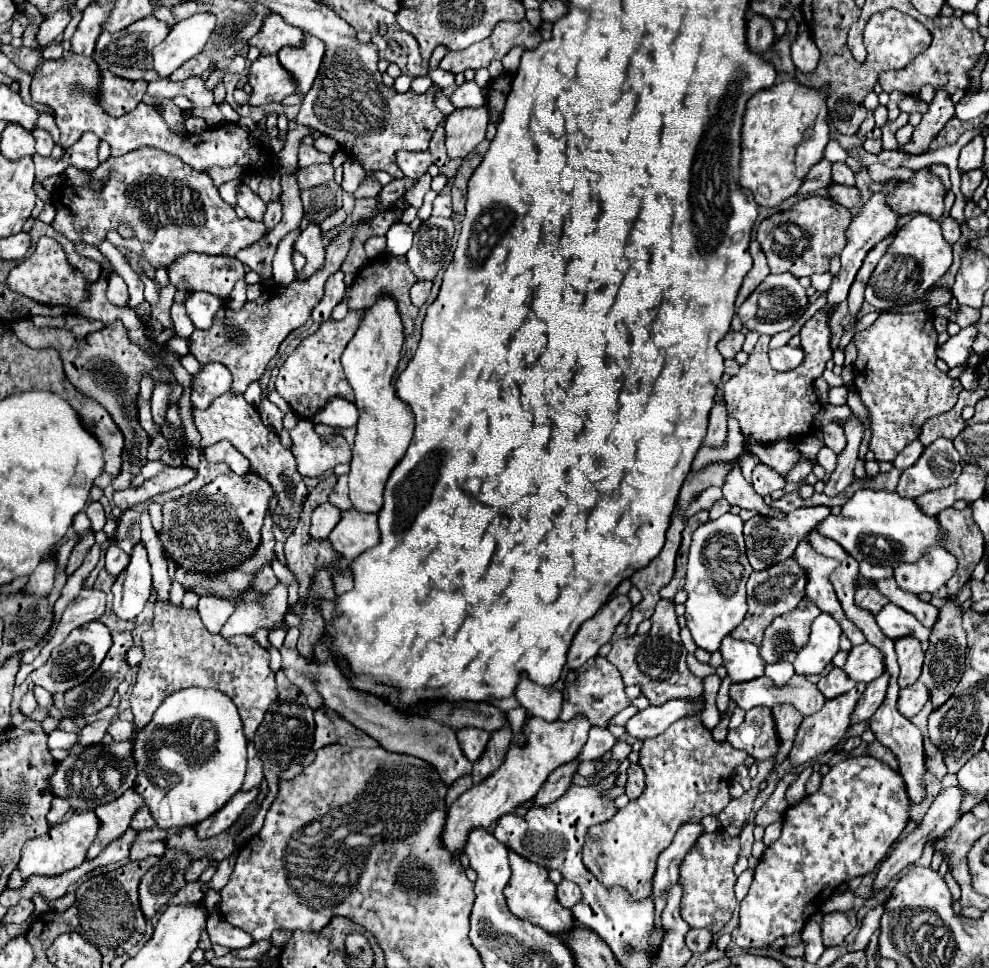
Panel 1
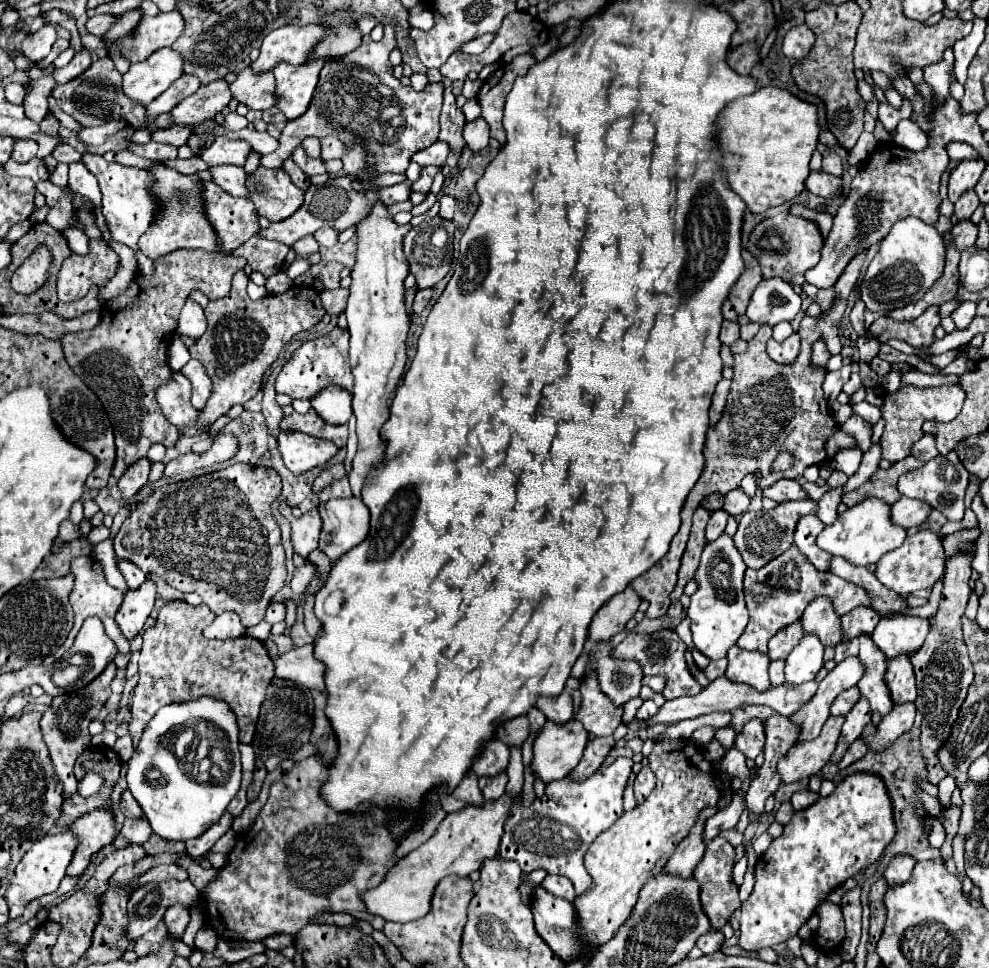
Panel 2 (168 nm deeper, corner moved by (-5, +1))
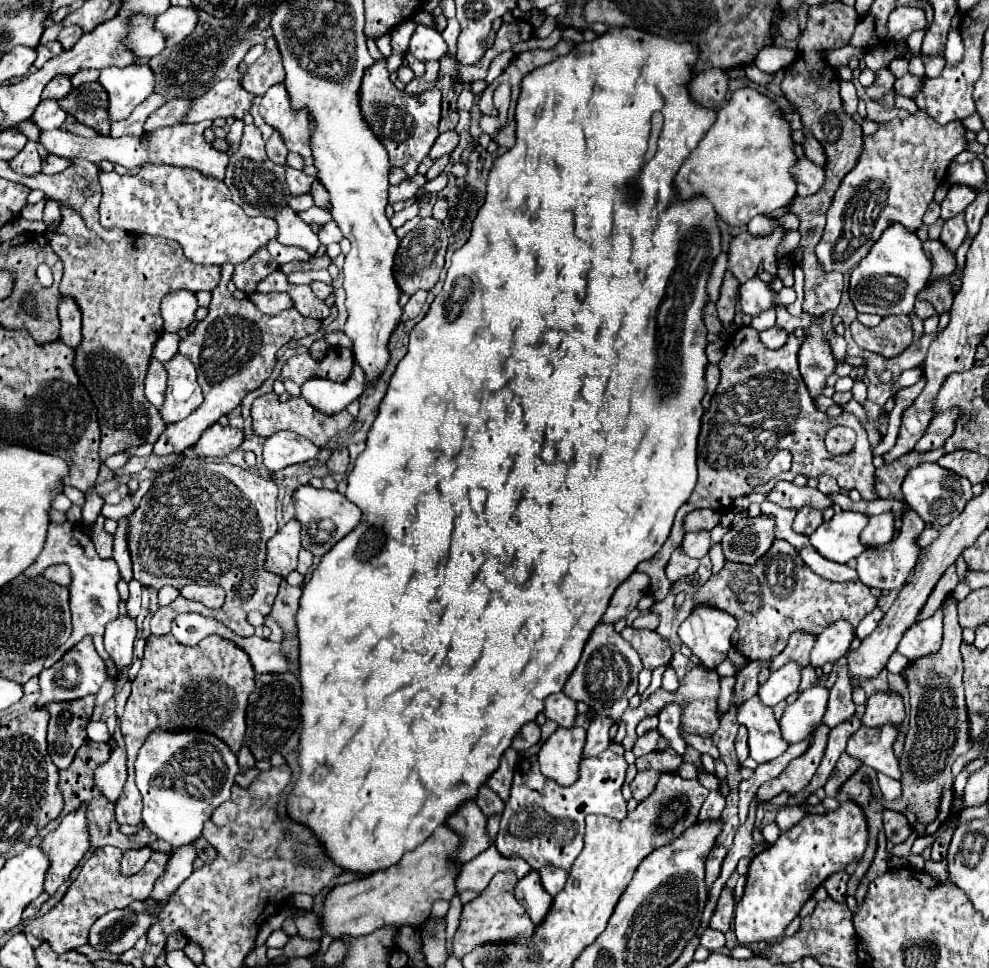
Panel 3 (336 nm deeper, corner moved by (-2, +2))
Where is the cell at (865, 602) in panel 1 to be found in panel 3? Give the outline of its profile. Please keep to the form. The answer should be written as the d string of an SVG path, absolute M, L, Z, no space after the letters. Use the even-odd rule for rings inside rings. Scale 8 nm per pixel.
M846 620L834 622L818 636L816 646L812 648L810 662L814 666L822 666L826 662L836 662L838 658L848 654L854 638L856 638L856 628L852 628L850 622L846 622Z

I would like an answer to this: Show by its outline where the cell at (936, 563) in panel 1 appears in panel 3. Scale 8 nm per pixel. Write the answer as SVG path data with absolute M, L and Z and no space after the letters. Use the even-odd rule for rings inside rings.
M914 510L906 512L906 514L902 516L900 534L898 534L892 542L880 546L880 548L870 548L870 550L866 550L864 554L860 554L860 558L858 558L858 568L856 568L858 574L860 574L860 582L866 584L866 586L880 588L880 590L902 590L902 586L908 582L912 570L914 570L916 564L918 564L918 558L920 558L922 548L916 544L916 540L918 540L918 536L922 534L924 528L926 528L924 520L922 520Z

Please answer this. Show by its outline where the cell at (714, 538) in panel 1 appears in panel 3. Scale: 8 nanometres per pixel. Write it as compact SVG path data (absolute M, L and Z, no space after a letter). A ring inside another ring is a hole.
M698 604L680 624L678 636L706 668L716 668L732 648L730 636L736 626L738 622L732 614L708 604Z

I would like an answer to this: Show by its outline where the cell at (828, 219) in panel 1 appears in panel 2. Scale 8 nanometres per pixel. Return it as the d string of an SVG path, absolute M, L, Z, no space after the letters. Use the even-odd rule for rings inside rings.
M781 213L769 219L763 219L749 235L747 249L759 259L763 277L781 277L791 281L793 275L803 275L807 269L815 267L819 261L819 249L823 247L823 237L813 221Z

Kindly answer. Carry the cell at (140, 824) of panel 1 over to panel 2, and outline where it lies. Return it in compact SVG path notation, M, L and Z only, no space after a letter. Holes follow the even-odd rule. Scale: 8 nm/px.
M123 791L119 809L121 809L121 813L123 813L125 817L135 817L135 819L137 819L137 817L143 815L143 811L139 809L139 803L135 803L135 799L133 799L133 795L131 795L129 791Z

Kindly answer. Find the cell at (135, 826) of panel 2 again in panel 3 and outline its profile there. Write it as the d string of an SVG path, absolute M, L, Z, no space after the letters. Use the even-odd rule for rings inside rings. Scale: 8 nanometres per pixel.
M172 634L148 636L142 658L142 668L132 680L132 694L122 714L122 734L128 754L128 782L116 804L116 822L138 826L142 822L142 802L132 782L132 766L148 730L156 726L188 726L188 730L206 730L224 738L238 754L246 732L248 696L256 688L256 672L250 656L234 642L210 636L196 646L180 644Z

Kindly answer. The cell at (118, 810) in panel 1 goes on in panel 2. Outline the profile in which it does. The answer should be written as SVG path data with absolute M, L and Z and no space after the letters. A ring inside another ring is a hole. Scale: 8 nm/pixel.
M103 809L89 811L75 819L69 827L79 835L79 847L75 847L75 855L67 867L69 877L79 877L89 865L91 857L107 843L113 843L115 833L115 815Z

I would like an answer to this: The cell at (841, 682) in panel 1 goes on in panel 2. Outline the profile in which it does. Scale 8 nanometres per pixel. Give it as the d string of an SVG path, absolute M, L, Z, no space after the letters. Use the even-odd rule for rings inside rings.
M851 687L851 689L847 689L847 691L843 691L843 695L839 695L837 699L835 699L835 703L831 705L831 715L847 715L851 709L853 709L853 705L855 705L855 701L859 701L859 689L857 687Z

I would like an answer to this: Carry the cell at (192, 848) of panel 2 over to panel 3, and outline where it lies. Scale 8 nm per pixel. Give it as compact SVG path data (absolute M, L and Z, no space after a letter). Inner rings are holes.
M186 844L186 846L178 846L174 848L166 870L162 874L162 880L156 880L154 892L150 894L150 902L162 902L166 900L190 874L192 874L192 864L198 858L196 846L194 844Z

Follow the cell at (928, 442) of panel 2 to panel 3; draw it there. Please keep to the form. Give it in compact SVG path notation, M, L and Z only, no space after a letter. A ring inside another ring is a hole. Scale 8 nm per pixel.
M950 410L950 412L942 412L938 414L930 426L926 428L926 434L918 440L916 444L916 452L930 452L930 450L936 450L936 448L942 448L944 440L952 434L954 430L954 422L958 418L958 410Z

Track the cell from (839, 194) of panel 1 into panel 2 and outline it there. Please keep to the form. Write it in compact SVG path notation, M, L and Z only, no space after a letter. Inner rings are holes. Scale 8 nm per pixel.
M811 171L805 183L805 189L813 195L819 195L823 199L829 199L837 189L841 187L841 177L829 175L825 171Z

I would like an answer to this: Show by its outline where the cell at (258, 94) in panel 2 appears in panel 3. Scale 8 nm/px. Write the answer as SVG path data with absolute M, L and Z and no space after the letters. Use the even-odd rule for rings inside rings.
M220 80L212 90L194 100L192 110L184 118L184 122L202 122L216 118L244 118L250 110L254 96L246 92L238 80Z

